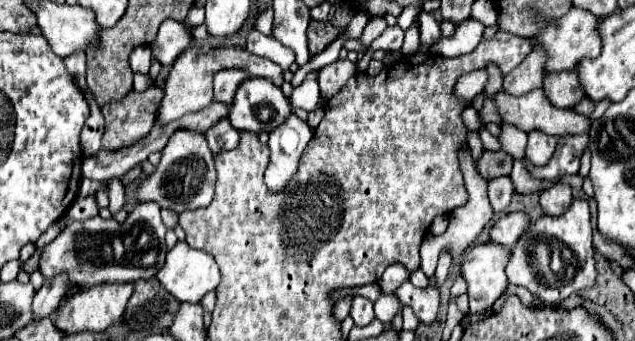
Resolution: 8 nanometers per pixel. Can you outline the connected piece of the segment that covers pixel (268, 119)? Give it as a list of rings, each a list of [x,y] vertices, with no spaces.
[[[249,77],[245,79],[245,83],[241,83],[241,87],[237,87],[237,95],[233,97],[233,105],[229,109],[229,121],[237,131],[253,131],[253,133],[267,131],[269,133],[271,129],[279,127],[289,113],[291,113],[291,103],[277,85],[273,85],[271,81],[263,77]]]

